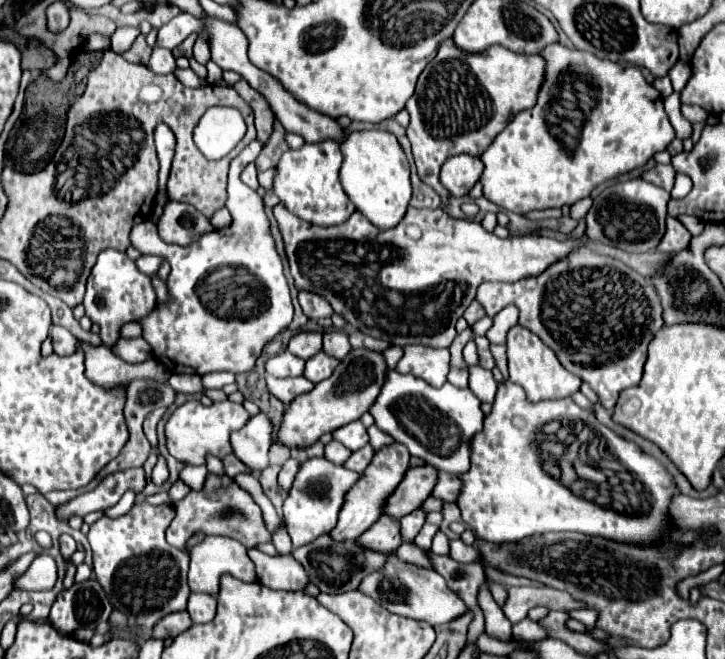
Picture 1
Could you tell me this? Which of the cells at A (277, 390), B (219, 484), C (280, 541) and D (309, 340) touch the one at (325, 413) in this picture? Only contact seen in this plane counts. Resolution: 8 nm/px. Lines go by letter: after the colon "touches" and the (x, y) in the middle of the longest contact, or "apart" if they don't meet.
A: touches (300, 395)
B: apart
C: apart
D: apart

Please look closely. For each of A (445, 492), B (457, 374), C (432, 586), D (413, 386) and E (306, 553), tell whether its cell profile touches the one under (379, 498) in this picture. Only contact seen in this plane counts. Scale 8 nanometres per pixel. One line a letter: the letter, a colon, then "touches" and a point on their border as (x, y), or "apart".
A: apart
B: apart
C: apart
D: touches (405, 447)
E: touches (342, 539)

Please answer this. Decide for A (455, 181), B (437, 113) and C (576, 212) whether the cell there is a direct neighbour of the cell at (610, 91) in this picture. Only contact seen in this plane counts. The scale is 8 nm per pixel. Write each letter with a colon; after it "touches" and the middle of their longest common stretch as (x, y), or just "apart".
A: touches (483, 168)
B: touches (522, 109)
C: touches (579, 199)

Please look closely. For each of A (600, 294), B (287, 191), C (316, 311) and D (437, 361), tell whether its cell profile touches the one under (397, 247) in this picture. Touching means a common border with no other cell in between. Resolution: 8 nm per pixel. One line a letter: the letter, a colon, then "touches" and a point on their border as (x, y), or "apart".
A: touches (527, 276)
B: touches (312, 223)
C: touches (321, 297)
D: touches (426, 346)

